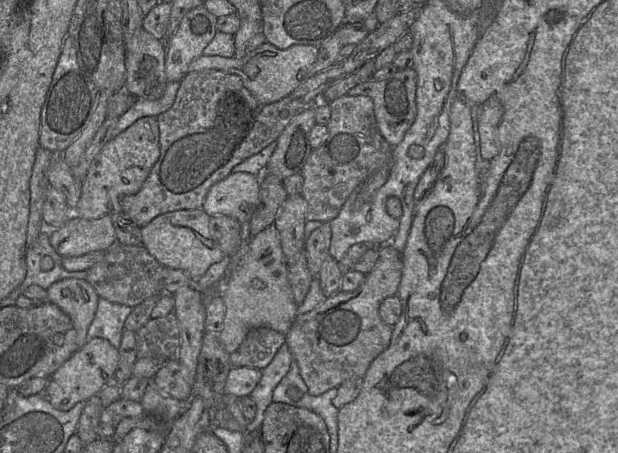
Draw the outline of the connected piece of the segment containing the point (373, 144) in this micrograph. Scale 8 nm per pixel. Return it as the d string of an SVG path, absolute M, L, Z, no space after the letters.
M346 94L329 102L329 106L331 116L326 124L328 128L327 139L320 147L312 150L300 171L303 177L300 195L307 202L306 221L329 223L339 215L344 203L357 187L383 167L391 165L393 147L384 139L379 131L373 101L370 97Z

